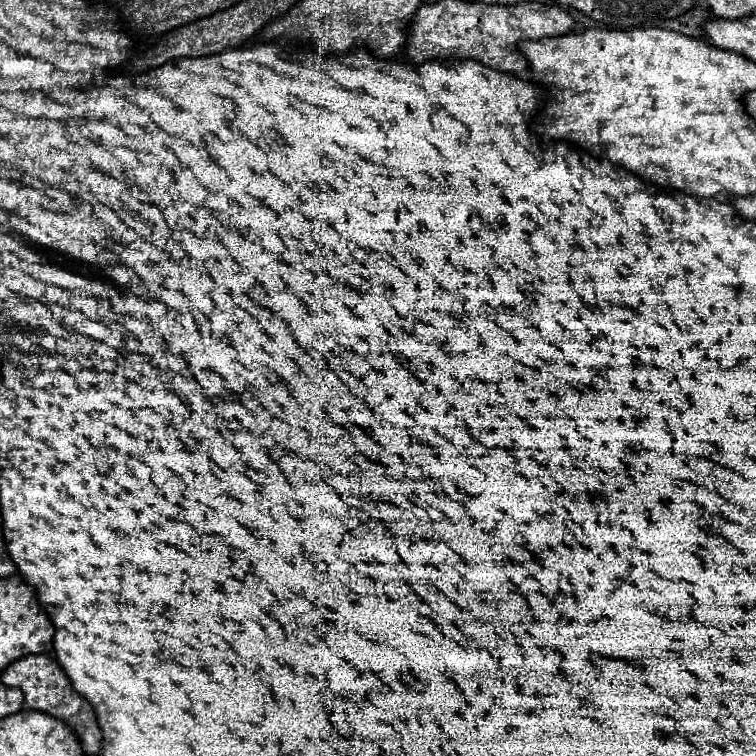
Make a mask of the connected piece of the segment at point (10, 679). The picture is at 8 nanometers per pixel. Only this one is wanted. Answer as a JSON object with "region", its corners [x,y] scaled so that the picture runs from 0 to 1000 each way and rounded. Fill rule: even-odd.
{"region":[[[41,865],[36,870],[25,870],[9,886],[4,886],[1,902],[9,905],[9,907],[22,907],[22,910],[30,913],[33,937],[62,942],[62,944],[89,955],[97,963],[97,968],[107,976],[110,989],[112,989],[115,997],[134,997],[136,968],[128,958],[126,939],[104,915],[97,913],[86,886],[78,881],[78,876],[70,868],[65,868],[65,865]]]}

